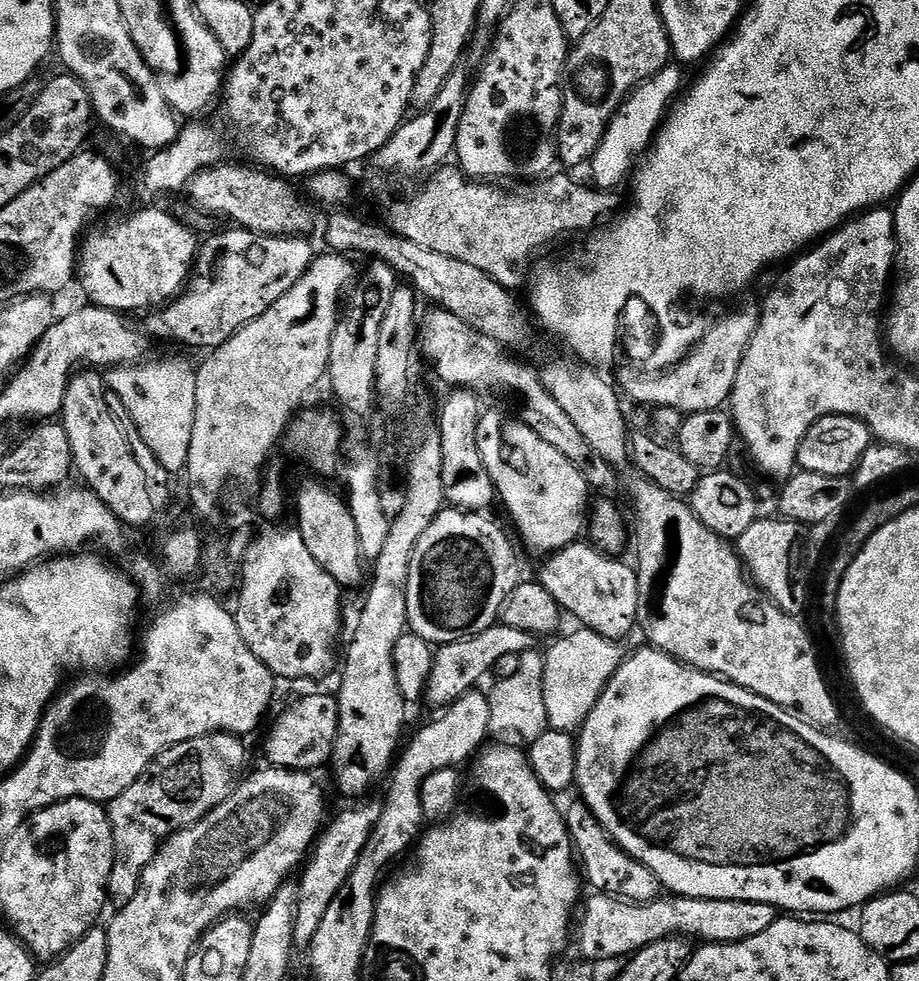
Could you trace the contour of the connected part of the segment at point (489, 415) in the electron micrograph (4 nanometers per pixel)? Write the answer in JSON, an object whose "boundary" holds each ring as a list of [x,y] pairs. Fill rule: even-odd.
{"boundary":[[[491,410],[485,411],[479,420],[478,426],[478,450],[482,456],[482,460],[486,464],[486,470],[490,472],[491,478],[494,480],[495,488],[501,505],[506,506],[507,512],[510,514],[515,526],[518,528],[523,540],[527,546],[532,548],[536,552],[542,553],[542,556],[548,556],[560,552],[564,548],[568,548],[569,545],[577,543],[583,536],[581,536],[583,530],[585,533],[588,519],[590,516],[590,498],[591,491],[588,483],[579,474],[578,468],[574,466],[568,458],[563,457],[558,450],[555,450],[554,446],[547,445],[546,442],[542,441],[542,438],[538,438],[536,434],[528,426],[522,423],[520,420],[516,420],[510,416],[505,415],[503,412],[494,412]]]}

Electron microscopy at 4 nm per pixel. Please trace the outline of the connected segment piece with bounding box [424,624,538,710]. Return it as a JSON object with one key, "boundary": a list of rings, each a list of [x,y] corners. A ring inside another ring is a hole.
{"boundary":[[[497,624],[469,640],[460,640],[458,644],[441,645],[434,656],[431,678],[425,692],[425,703],[429,703],[434,708],[440,708],[436,710],[452,707],[467,692],[473,691],[482,678],[487,674],[489,676],[499,659],[509,654],[520,656],[528,650],[535,649],[537,644],[537,639],[526,634],[525,631]]]}

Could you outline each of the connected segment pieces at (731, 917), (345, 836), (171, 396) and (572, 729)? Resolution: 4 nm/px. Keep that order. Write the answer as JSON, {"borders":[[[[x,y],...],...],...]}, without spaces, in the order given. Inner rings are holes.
{"borders":[[[[592,894],[589,900],[587,897],[578,916],[580,952],[585,956],[584,960],[623,961],[652,944],[673,938],[691,938],[709,944],[736,944],[740,940],[754,938],[754,934],[762,934],[762,930],[770,930],[778,918],[778,909],[762,902],[699,900],[675,894],[667,898],[669,900],[657,898],[649,904],[629,904],[615,896]]],[[[361,803],[361,808],[352,808],[344,812],[336,821],[323,829],[314,845],[310,859],[303,867],[304,878],[298,882],[298,914],[296,915],[296,943],[300,946],[311,945],[318,934],[318,926],[322,926],[322,918],[326,910],[330,910],[330,902],[342,890],[342,886],[350,878],[360,855],[368,848],[372,840],[374,826],[380,821],[381,805]]],[[[164,360],[161,364],[141,362],[131,366],[111,369],[110,388],[129,412],[130,418],[137,427],[138,434],[146,442],[146,446],[154,454],[154,458],[170,474],[183,473],[188,465],[190,454],[190,438],[194,434],[194,418],[196,417],[196,374],[197,369],[191,368],[184,360]]],[[[585,627],[576,631],[580,632],[565,640],[557,639],[557,644],[543,653],[548,727],[569,734],[579,733],[584,727],[626,659],[626,652],[617,641],[602,638],[602,634]]]]}

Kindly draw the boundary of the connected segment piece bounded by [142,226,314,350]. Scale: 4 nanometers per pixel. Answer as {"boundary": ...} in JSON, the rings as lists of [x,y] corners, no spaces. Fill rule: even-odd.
{"boundary":[[[235,226],[227,230],[199,249],[194,271],[176,300],[153,311],[152,317],[142,324],[143,331],[153,341],[169,340],[188,348],[218,349],[235,332],[254,322],[254,318],[266,314],[310,270],[314,251],[307,239],[260,236]]]}

